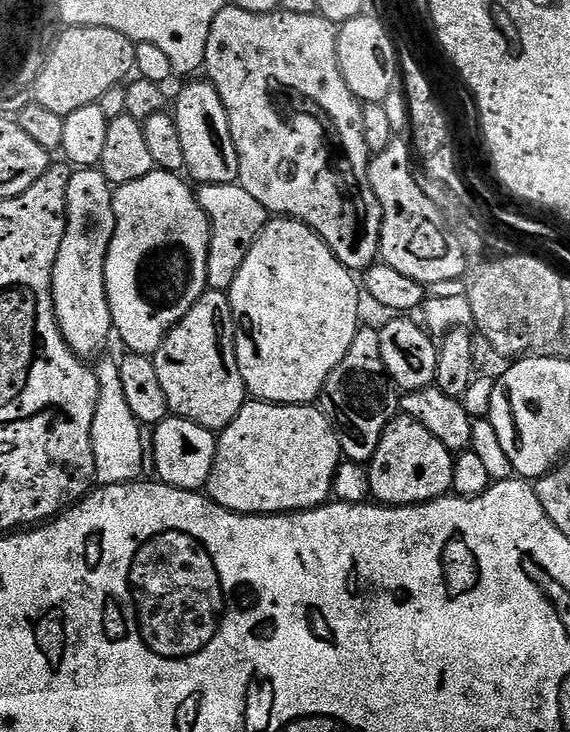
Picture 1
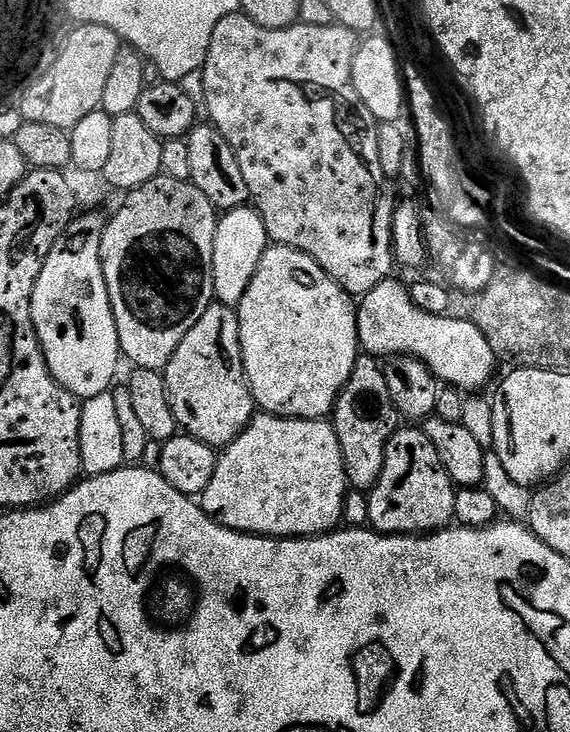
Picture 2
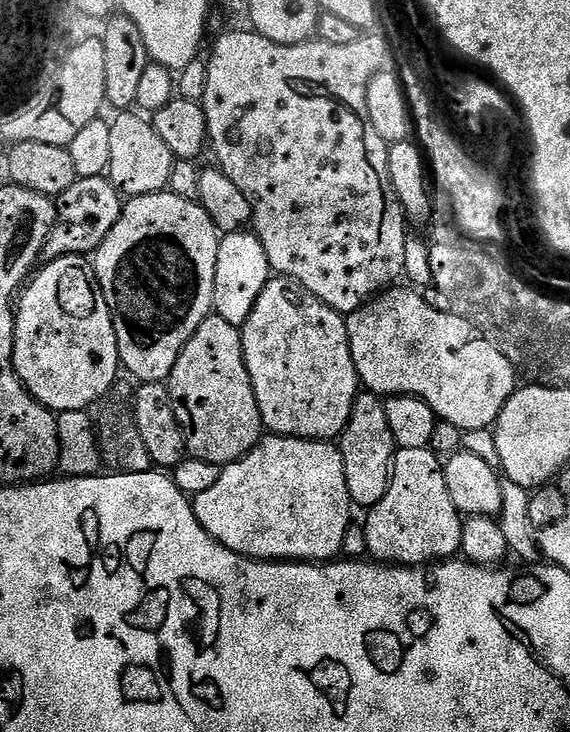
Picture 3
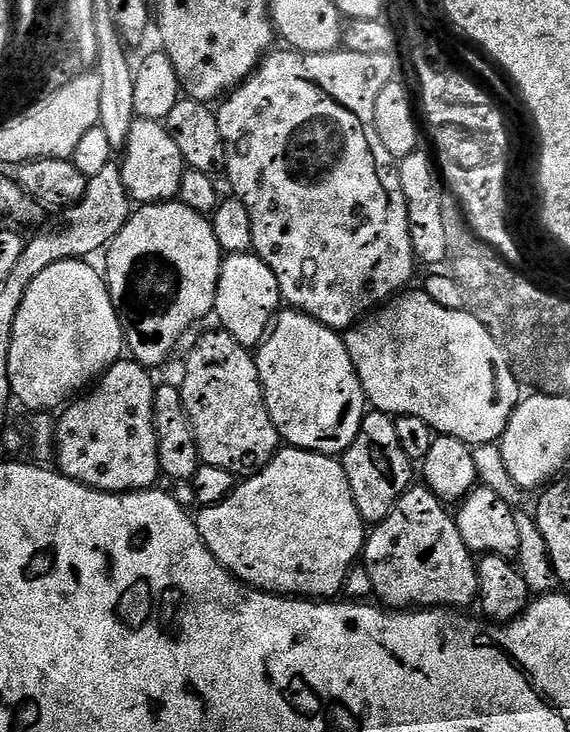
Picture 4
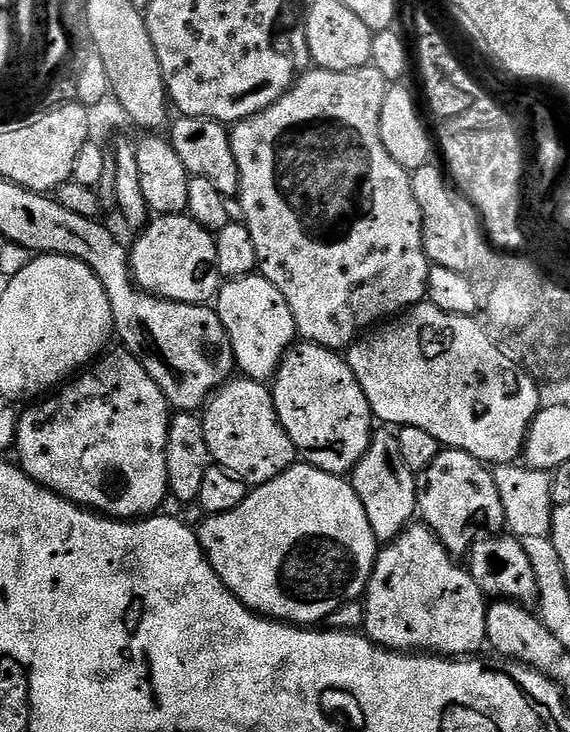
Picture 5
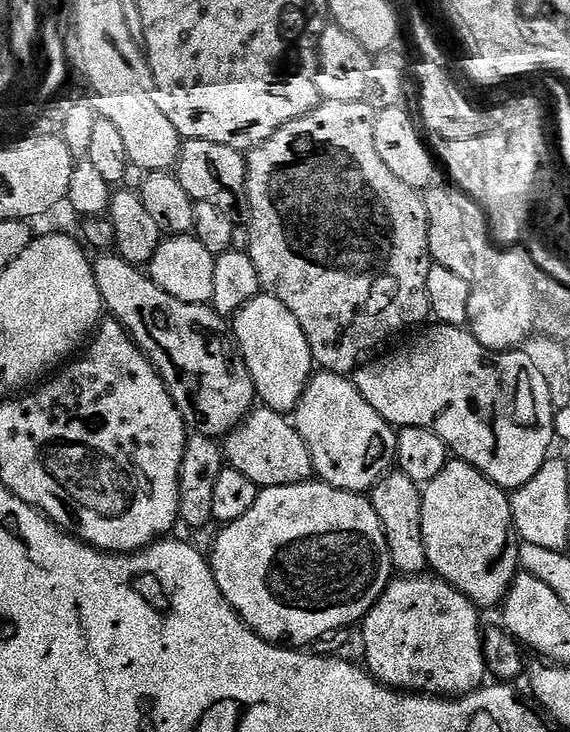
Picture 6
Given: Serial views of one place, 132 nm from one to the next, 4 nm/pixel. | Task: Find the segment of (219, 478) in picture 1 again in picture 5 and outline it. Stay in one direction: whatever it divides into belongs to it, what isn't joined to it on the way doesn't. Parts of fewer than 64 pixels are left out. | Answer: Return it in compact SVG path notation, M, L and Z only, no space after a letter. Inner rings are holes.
M307 462L293 463L280 476L272 480L260 482L249 491L248 497L242 502L242 506L235 508L230 514L221 516L209 516L198 528L200 545L204 548L204 555L212 563L212 568L218 574L218 578L224 585L243 602L250 611L257 613L269 620L287 622L293 626L316 626L319 622L327 621L330 614L340 611L343 604L350 600L360 600L368 591L368 583L372 577L372 571L376 565L378 541L374 530L370 526L370 518L366 518L366 510L362 510L362 502L351 483L341 476L334 476L331 472L323 472Z

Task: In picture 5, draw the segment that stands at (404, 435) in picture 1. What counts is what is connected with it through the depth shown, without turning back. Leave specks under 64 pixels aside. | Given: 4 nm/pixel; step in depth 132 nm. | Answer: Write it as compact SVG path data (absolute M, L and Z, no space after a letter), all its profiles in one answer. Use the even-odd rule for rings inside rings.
M413 522L397 540L377 551L376 565L363 597L363 635L379 648L405 654L431 654L445 658L468 658L485 647L486 614L489 601L485 589L472 577L467 567L459 568L457 561L442 546L442 542L423 522Z

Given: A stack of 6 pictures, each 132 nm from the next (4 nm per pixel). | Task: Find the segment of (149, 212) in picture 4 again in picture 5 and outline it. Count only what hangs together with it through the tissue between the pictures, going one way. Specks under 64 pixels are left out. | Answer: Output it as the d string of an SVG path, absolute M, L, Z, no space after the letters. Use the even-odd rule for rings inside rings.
M177 214L156 216L137 236L140 237L137 238L136 245L131 245L130 248L130 271L133 280L143 291L179 304L207 305L215 301L222 287L222 277L220 267L216 264L216 236L213 233L198 226L198 222L194 222L191 216Z

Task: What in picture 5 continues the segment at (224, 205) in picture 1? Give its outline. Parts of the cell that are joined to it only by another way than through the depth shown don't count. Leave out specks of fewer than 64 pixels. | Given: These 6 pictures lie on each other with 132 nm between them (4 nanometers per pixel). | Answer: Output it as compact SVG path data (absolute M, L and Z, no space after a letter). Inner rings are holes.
M253 274L229 279L221 287L214 301L214 307L232 343L232 357L236 360L237 369L247 379L257 382L271 381L276 371L280 369L280 363L284 361L285 354L293 347L298 336L294 314L290 314L290 306L286 306L286 298L282 298L278 288L265 276Z

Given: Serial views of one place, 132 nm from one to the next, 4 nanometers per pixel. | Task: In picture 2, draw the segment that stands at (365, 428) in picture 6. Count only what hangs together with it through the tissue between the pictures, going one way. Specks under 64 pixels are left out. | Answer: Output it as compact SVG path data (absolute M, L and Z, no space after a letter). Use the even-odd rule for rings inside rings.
M272 244L262 254L254 282L238 306L240 345L244 372L252 392L255 407L270 416L285 416L291 420L322 420L331 417L336 400L356 365L361 351L356 325L357 301L310 254L290 246Z

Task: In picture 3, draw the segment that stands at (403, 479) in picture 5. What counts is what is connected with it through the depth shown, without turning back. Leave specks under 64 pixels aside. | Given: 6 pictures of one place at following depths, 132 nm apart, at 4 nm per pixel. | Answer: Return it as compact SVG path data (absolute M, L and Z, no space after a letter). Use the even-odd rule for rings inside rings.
M364 390L357 395L350 422L338 438L342 462L346 466L346 486L357 509L371 510L386 494L392 480L392 462L398 451L390 434L390 422L386 422L384 400L373 392Z

